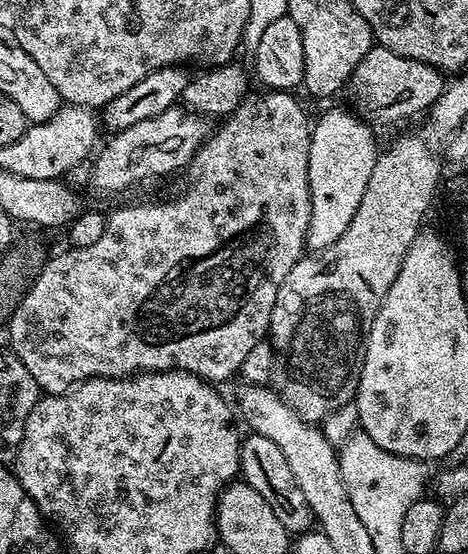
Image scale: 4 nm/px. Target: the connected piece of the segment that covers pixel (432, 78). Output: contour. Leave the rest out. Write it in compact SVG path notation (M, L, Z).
M376 44L354 68L350 79L351 105L355 113L365 120L388 118L391 114L396 118L412 118L415 114L423 115L431 110L438 96L442 96L445 85L445 75L430 64L398 56L398 52L390 52L390 48Z

